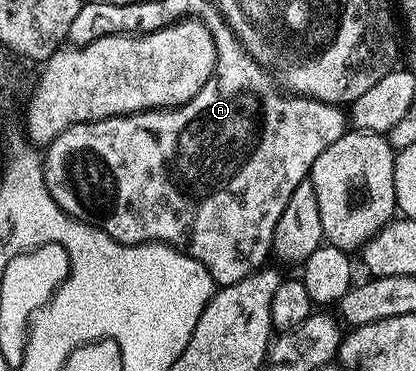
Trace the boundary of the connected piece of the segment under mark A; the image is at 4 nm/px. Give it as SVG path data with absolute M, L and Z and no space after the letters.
M227 33L224 34L215 35L216 73L186 105L150 110L122 118L103 118L101 122L74 124L63 130L53 142L48 143L42 154L44 184L52 199L65 214L69 214L72 219L83 225L94 226L106 232L115 242L125 242L128 246L163 244L173 246L175 250L182 250L204 265L217 287L234 284L267 263L264 261L270 258L274 228L286 204L290 204L290 196L294 196L294 188L298 188L298 184L305 182L311 175L314 160L318 160L322 151L346 133L346 116L345 113L343 116L340 112L339 105L319 102L317 98L285 96L273 85L264 71L241 50L240 43L229 37Z

